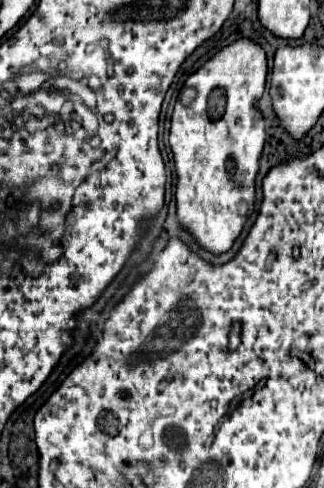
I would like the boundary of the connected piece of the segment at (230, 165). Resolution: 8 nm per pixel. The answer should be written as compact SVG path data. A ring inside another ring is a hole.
M239 37L235 43L223 47L219 53L215 53L205 65L201 65L195 73L191 73L185 81L185 87L195 87L197 97L191 105L177 105L173 109L171 117L171 133L169 133L169 145L175 159L175 171L177 171L177 189L175 189L175 201L177 201L177 217L181 227L193 233L193 237L209 251L223 253L229 251L233 241L239 237L247 215L253 211L255 201L255 175L259 169L259 155L265 145L265 123L263 115L257 107L265 83L267 83L267 55L263 47L247 37ZM213 87L223 87L227 91L227 111L221 119L211 119L207 115L207 97Z

